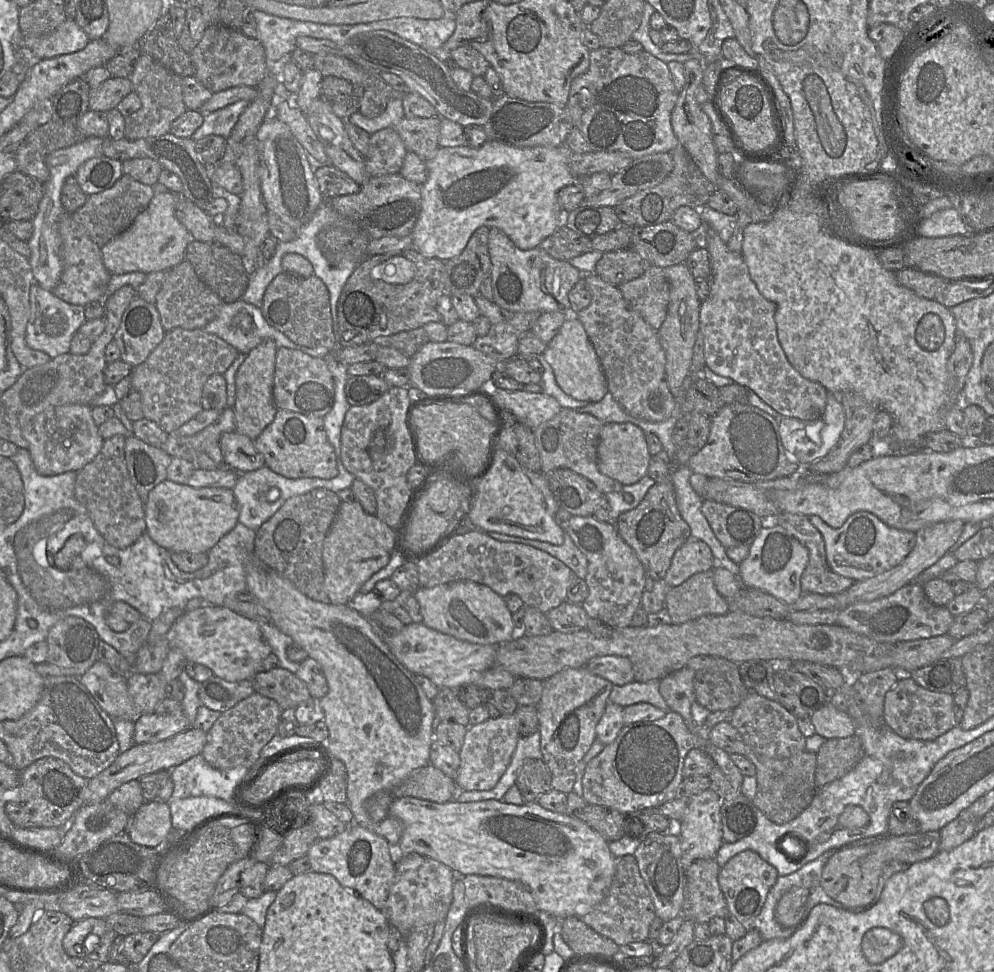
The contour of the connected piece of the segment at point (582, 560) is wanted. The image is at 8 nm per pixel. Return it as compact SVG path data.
M487 532L487 534L490 537L502 542L525 544L547 552L548 554L562 561L575 573L577 577L584 579L587 575L588 560L574 544L567 532L564 533L564 541L562 545L553 545L548 542L520 538L498 532Z

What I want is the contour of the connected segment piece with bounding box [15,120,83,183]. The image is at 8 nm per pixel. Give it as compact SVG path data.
M50 120L31 132L16 149L17 170L45 183L49 178L47 156L82 139L76 126L61 125Z

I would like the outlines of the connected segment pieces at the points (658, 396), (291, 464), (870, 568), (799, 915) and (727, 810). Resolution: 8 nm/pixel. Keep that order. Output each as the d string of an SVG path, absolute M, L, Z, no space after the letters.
M583 274L591 292L589 306L575 314L583 324L607 381L608 392L631 416L652 422L662 422L672 416L676 399L671 394L666 377L666 355L659 339L659 331L649 325L637 312L629 309L619 287L602 280L597 274Z
M277 409L273 421L254 441L255 448L265 458L273 472L290 479L332 479L338 475L334 448L328 440L323 417Z
M867 511L852 514L839 528L830 527L817 515L808 516L808 519L824 539L830 568L854 581L871 578L896 567L916 545L914 532L890 527Z
M793 887L782 895L775 908L776 921L783 927L796 928L805 917L805 908L810 891L804 887Z
M739 791L735 795L722 797L720 814L723 842L733 843L751 834L756 824L756 809L753 801Z

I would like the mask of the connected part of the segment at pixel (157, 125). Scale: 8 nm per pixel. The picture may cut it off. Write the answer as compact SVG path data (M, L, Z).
M141 54L130 80L133 91L140 98L141 107L125 118L124 137L138 140L170 132L172 122L187 110L183 101L182 77L167 70L148 55Z

